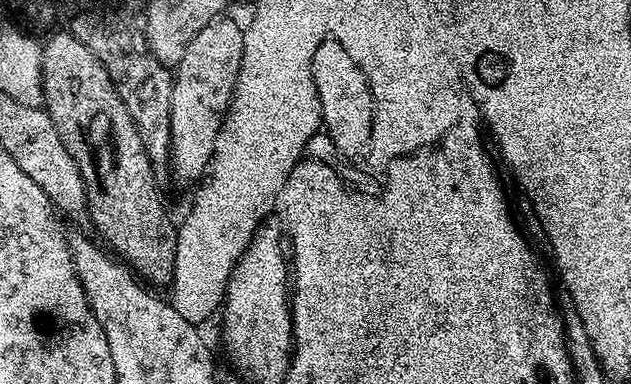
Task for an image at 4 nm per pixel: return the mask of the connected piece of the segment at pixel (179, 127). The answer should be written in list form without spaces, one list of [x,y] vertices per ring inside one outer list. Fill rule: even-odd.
[[[216,18],[187,44],[185,58],[173,72],[171,96],[172,134],[169,172],[181,183],[199,182],[214,158],[219,129],[227,116],[239,71],[242,68],[244,29],[228,18]]]

